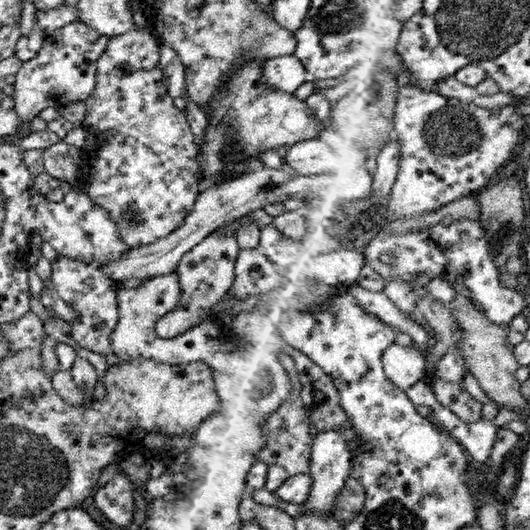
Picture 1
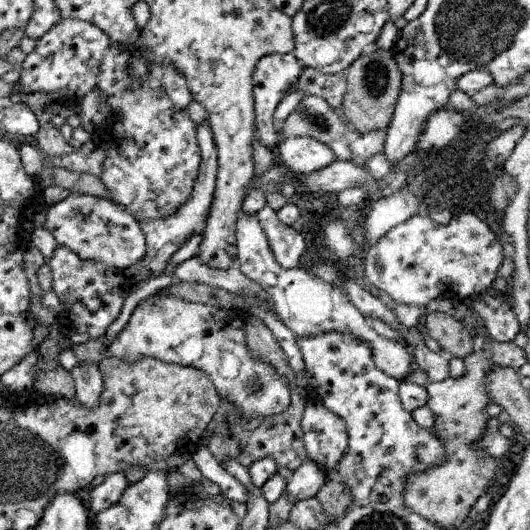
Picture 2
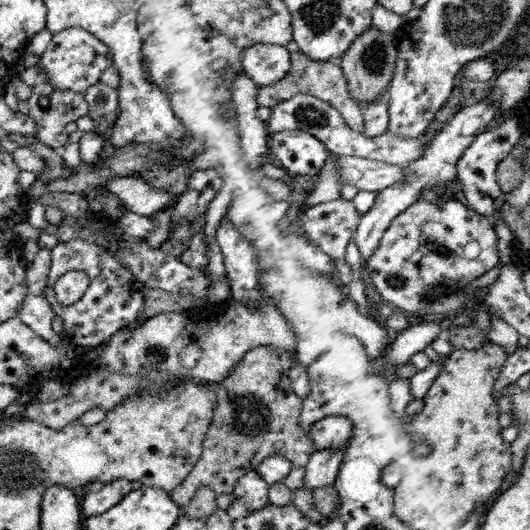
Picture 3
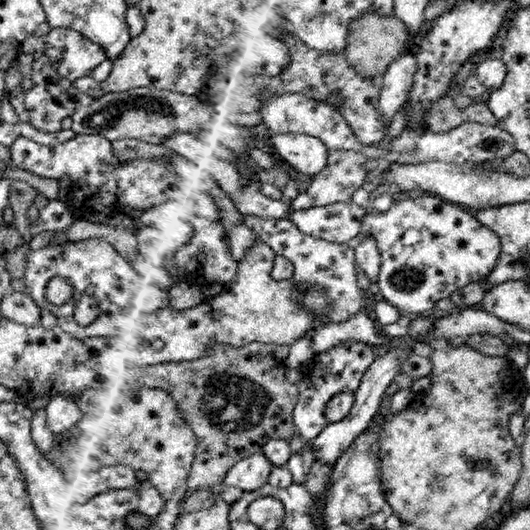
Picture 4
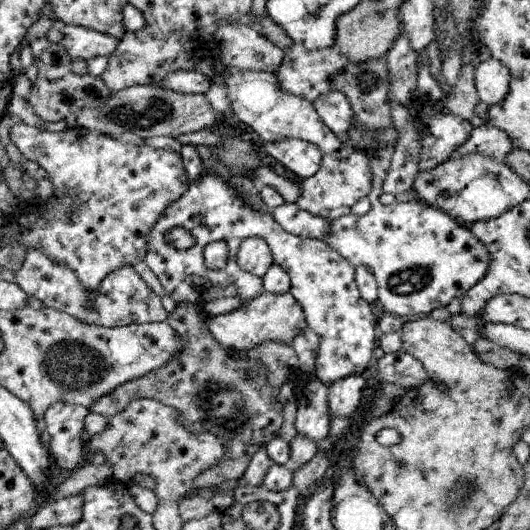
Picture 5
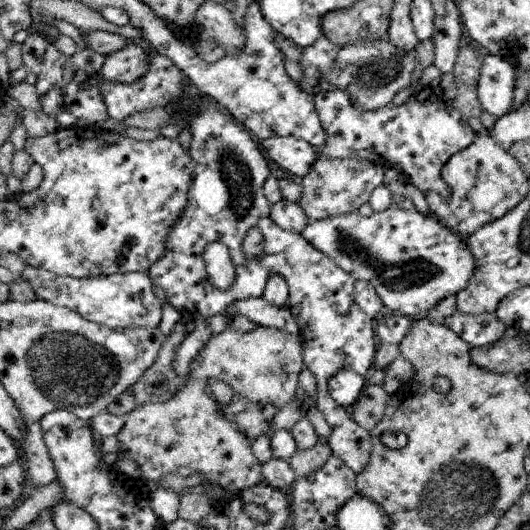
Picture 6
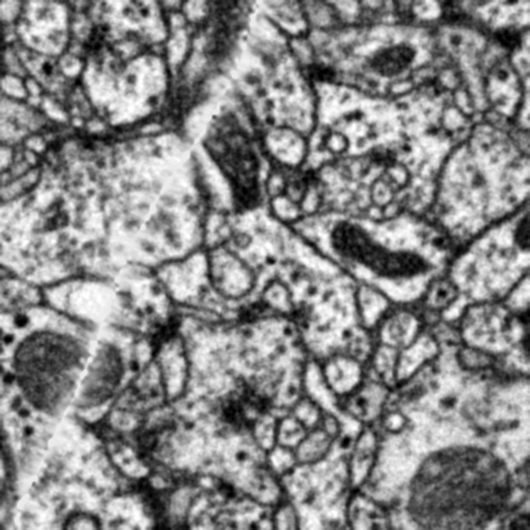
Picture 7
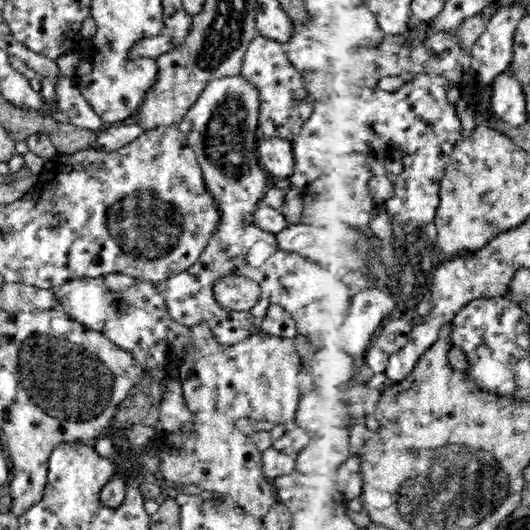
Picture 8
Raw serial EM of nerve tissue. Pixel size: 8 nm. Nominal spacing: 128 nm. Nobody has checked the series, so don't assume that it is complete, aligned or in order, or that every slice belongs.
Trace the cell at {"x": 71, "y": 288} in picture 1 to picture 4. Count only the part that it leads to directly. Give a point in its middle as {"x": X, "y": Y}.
{"x": 96, "y": 270}

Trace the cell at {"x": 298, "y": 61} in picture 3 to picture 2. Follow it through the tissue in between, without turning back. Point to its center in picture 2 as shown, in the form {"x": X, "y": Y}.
{"x": 331, "y": 87}

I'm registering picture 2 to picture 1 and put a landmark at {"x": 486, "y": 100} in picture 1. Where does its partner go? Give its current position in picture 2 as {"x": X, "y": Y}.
{"x": 484, "y": 105}

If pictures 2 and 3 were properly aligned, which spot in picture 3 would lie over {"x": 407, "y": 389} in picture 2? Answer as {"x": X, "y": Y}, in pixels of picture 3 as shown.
{"x": 403, "y": 382}

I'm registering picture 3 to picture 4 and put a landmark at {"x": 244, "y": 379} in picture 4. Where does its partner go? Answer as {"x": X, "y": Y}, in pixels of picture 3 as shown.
{"x": 245, "y": 392}

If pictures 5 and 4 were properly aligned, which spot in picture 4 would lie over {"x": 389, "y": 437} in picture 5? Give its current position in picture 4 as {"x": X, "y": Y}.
{"x": 391, "y": 431}

